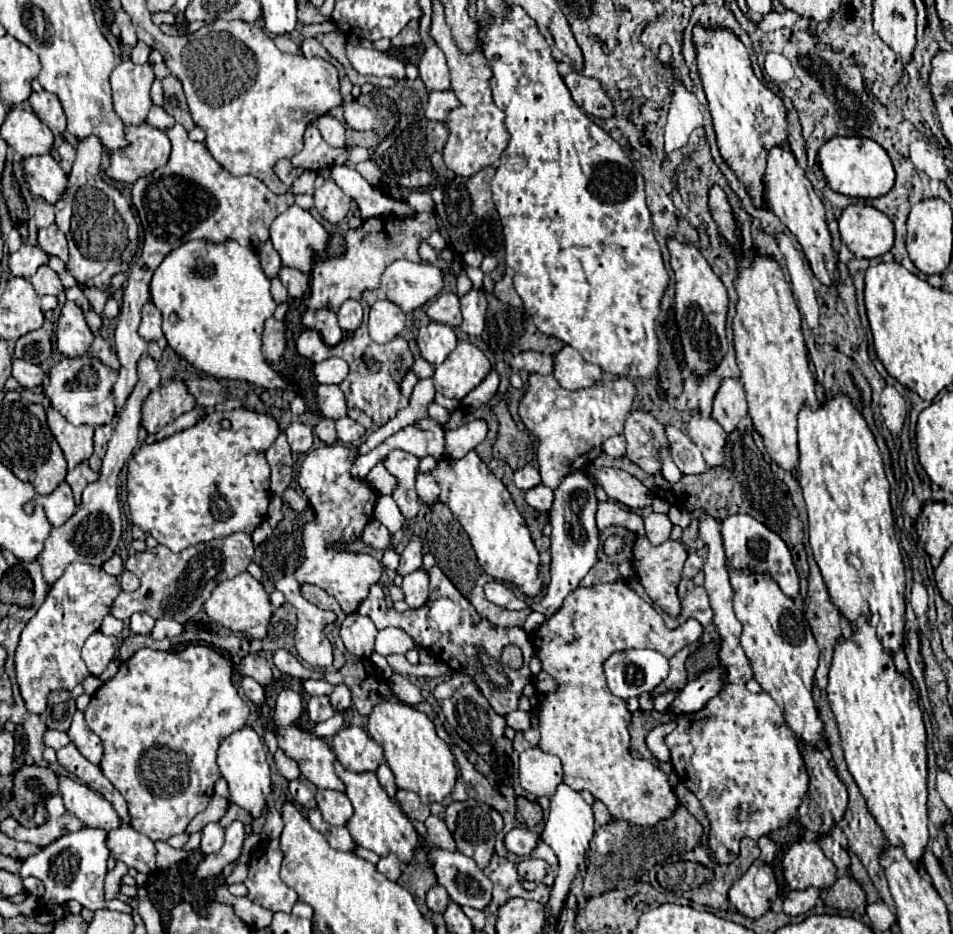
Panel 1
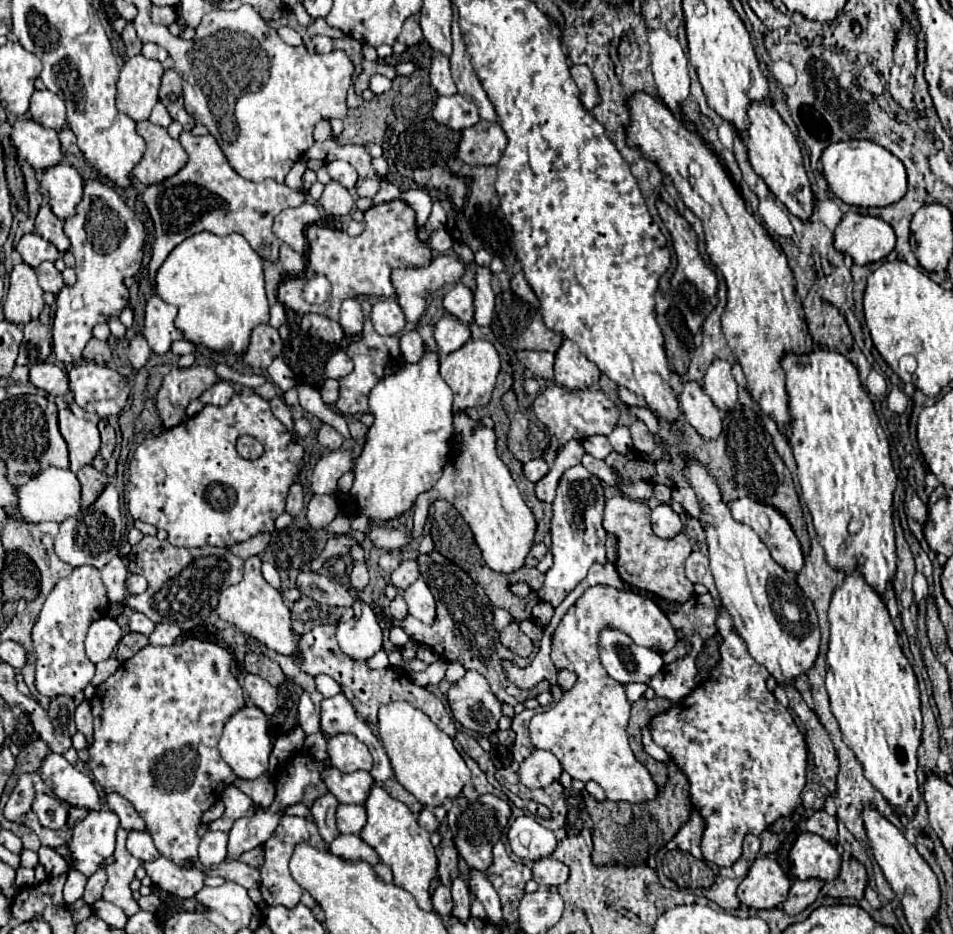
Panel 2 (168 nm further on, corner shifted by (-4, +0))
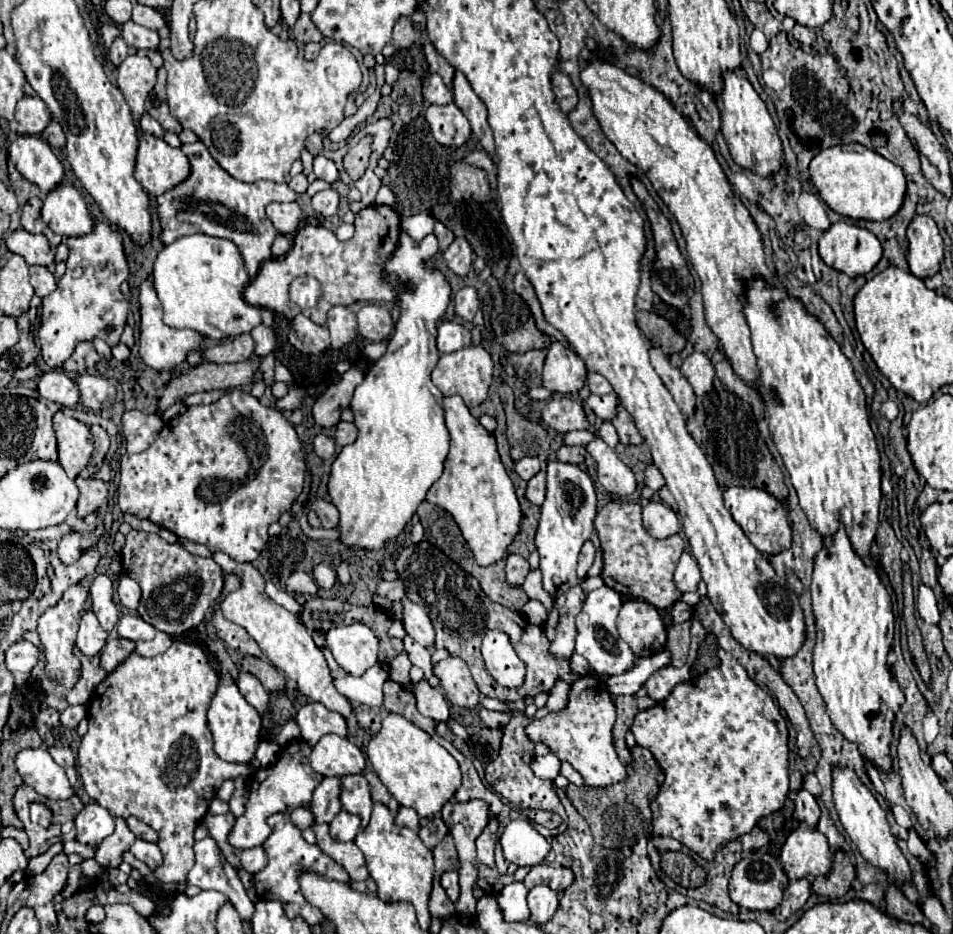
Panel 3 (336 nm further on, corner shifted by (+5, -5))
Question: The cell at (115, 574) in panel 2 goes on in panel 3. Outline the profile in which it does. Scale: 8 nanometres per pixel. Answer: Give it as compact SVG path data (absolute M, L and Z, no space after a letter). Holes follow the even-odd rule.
M97 574L91 582L91 610L99 618L99 624L109 632L119 620L119 610L113 602L113 580L107 574Z

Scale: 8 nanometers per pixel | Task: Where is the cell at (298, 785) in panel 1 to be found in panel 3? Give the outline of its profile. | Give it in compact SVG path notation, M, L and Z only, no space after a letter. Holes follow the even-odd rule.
M295 740L295 742L297 744L291 742L289 746L285 746L281 750L281 756L273 766L269 766L267 770L261 770L263 774L267 774L265 780L253 782L253 790L251 790L249 800L245 804L245 814L235 820L235 824L229 832L229 844L235 850L249 850L255 846L263 846L263 842L269 836L269 830L267 830L267 818L269 816L283 812L283 810L295 810L299 806L309 806L311 794L319 786L323 776L311 768L311 762L309 762L311 746L299 744L303 740Z

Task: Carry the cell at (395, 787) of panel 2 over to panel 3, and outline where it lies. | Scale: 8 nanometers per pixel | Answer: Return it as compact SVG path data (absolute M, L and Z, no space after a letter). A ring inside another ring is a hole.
M365 772L365 778L367 778L369 786L371 786L371 798L373 798L373 802L381 802L381 804L385 804L393 814L397 814L401 806L399 806L399 802L389 794L389 790L383 786L383 782L379 780L379 776L377 776L375 772Z

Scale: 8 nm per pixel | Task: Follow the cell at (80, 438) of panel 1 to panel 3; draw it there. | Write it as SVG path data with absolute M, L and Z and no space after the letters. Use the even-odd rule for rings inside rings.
M61 410L53 416L53 428L57 432L57 446L59 446L59 464L67 472L71 480L79 476L79 472L87 466L89 456L93 452L93 440L89 428L65 416Z

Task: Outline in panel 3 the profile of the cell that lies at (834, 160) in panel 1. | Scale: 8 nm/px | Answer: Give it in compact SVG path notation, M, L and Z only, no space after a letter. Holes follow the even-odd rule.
M845 144L821 150L811 160L809 174L819 196L831 210L857 220L881 222L885 218L891 218L899 210L905 196L903 170L861 144Z

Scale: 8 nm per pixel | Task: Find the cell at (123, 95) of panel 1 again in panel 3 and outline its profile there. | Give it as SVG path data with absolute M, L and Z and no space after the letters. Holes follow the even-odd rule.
M141 54L127 56L117 68L117 86L131 106L135 124L145 112L145 100L155 86L155 74L157 68L151 64L147 56Z

